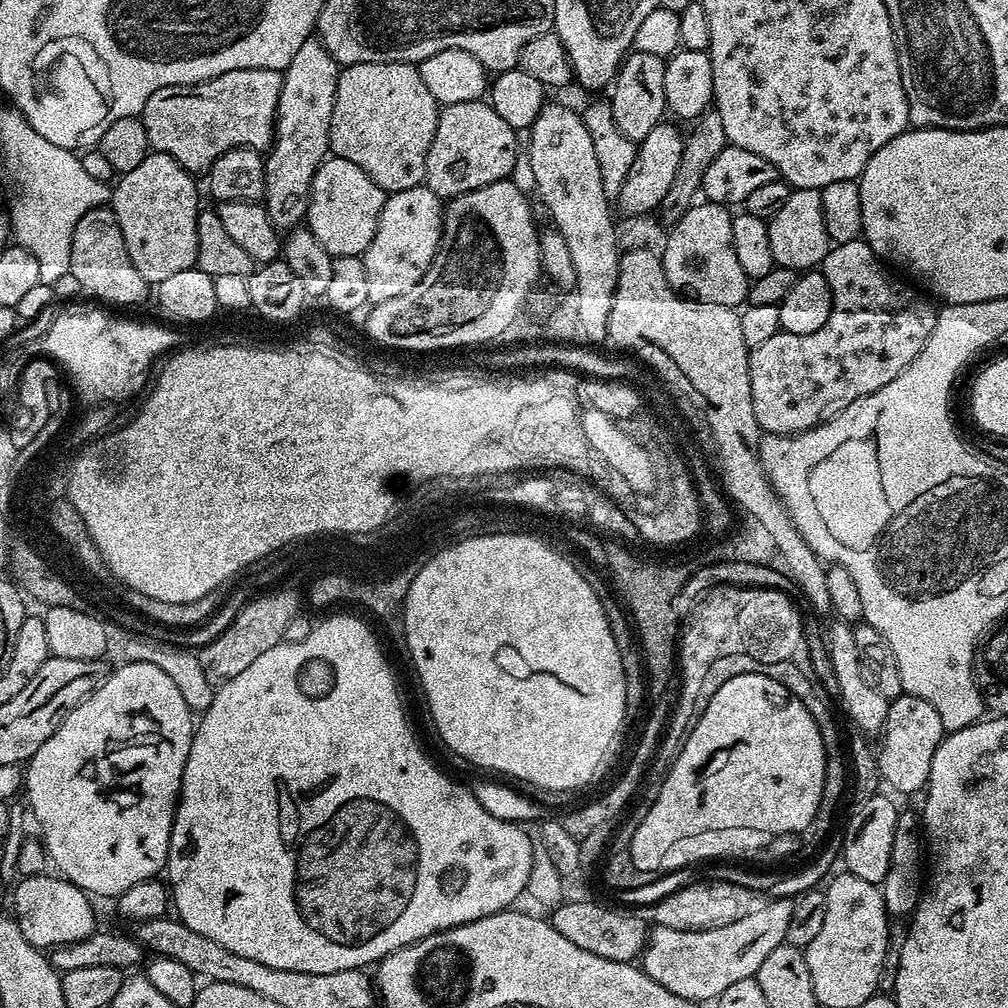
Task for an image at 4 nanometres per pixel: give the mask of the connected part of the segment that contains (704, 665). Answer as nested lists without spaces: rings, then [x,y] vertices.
[[[716,588],[696,608],[692,621],[685,623],[685,638],[679,658],[684,661],[681,666],[685,677],[684,694],[686,690],[696,690],[702,685],[702,678],[708,675],[708,670],[719,660],[727,656],[740,656],[744,660],[750,658],[753,669],[759,670],[768,662],[780,664],[798,664],[798,668],[808,676],[815,678],[814,666],[810,662],[808,653],[808,638],[804,635],[804,620],[798,609],[792,605],[791,595],[788,592],[779,592],[769,588]]]

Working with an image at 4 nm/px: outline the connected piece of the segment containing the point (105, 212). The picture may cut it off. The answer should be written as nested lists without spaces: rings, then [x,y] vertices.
[[[108,206],[82,214],[78,226],[74,226],[74,242],[70,242],[70,276],[104,306],[121,304],[128,308],[150,296],[149,282],[138,274],[134,262],[130,262],[126,238],[122,238],[122,226],[118,226],[118,218]]]

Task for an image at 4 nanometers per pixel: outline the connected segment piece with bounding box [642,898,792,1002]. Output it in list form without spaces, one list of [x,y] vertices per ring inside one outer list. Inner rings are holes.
[[[777,898],[761,908],[754,907],[748,910],[744,918],[730,923],[730,926],[721,926],[718,929],[680,930],[662,927],[653,927],[648,937],[648,943],[642,953],[642,967],[646,975],[658,982],[658,986],[666,986],[670,994],[678,994],[678,998],[686,998],[697,1002],[715,1001],[734,982],[742,982],[742,978],[755,977],[758,966],[762,966],[764,959],[774,950],[774,946],[786,941],[786,926],[790,926],[790,910],[792,900]]]

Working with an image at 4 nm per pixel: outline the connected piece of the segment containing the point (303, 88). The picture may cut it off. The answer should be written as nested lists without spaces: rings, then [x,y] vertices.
[[[309,38],[306,42],[302,42],[302,47],[298,49],[298,54],[294,54],[294,58],[290,62],[290,66],[284,69],[282,75],[282,94],[278,98],[278,110],[276,111],[276,134],[272,141],[271,148],[267,149],[264,156],[264,195],[262,203],[267,208],[270,218],[275,222],[277,228],[281,230],[291,230],[301,223],[308,214],[308,193],[312,191],[312,183],[314,182],[314,174],[318,170],[318,166],[329,155],[328,135],[330,134],[330,118],[334,114],[334,94],[338,86],[338,78],[340,77],[341,65],[336,63],[335,58],[324,49],[319,39]]]

